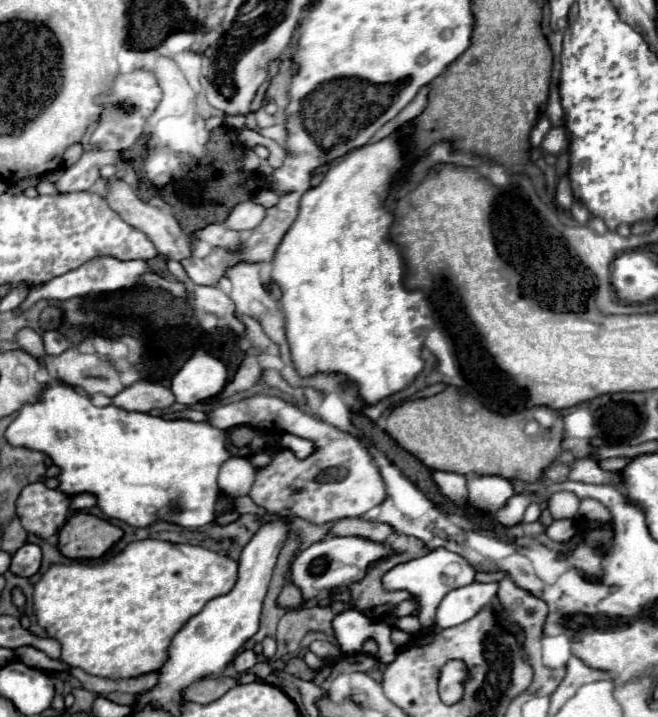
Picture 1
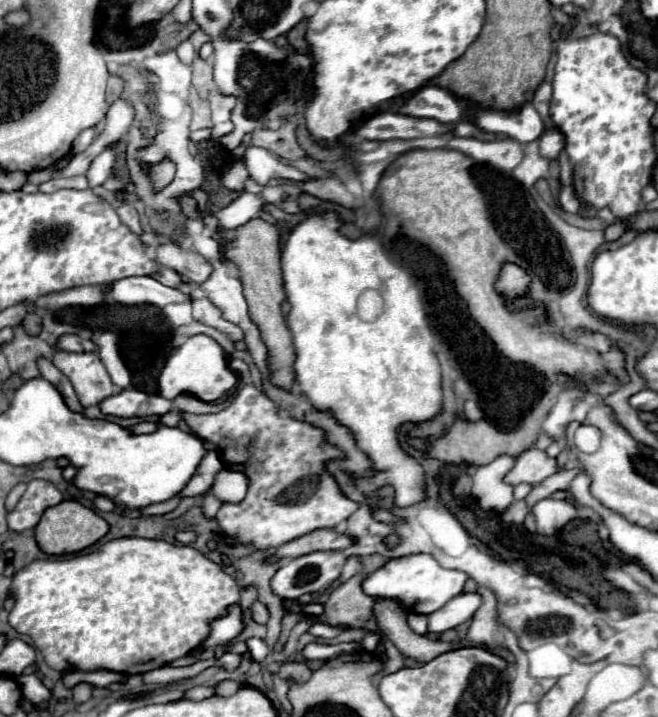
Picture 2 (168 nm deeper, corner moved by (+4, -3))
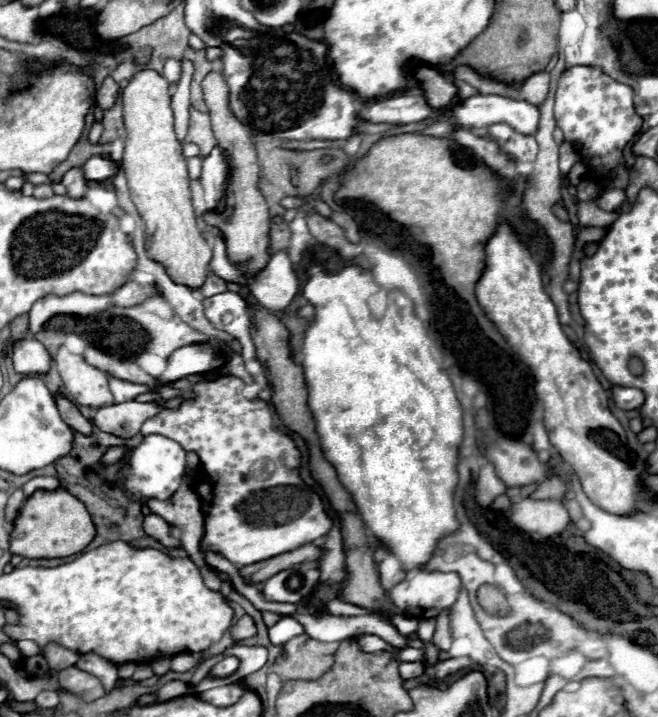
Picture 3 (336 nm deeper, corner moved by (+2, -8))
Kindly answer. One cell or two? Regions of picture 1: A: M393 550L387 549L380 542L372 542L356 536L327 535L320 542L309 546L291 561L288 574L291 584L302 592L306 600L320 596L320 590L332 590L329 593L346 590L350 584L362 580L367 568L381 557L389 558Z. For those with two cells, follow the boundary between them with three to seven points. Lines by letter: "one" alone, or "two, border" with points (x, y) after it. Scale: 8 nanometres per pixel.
A: one

